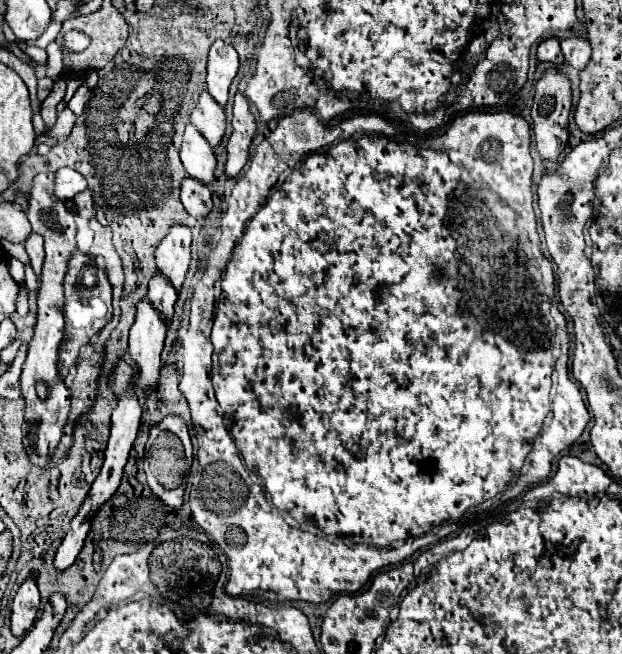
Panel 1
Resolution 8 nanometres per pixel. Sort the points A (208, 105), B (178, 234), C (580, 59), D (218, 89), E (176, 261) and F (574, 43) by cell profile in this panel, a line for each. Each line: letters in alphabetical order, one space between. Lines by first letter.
A
B E
C F
D

